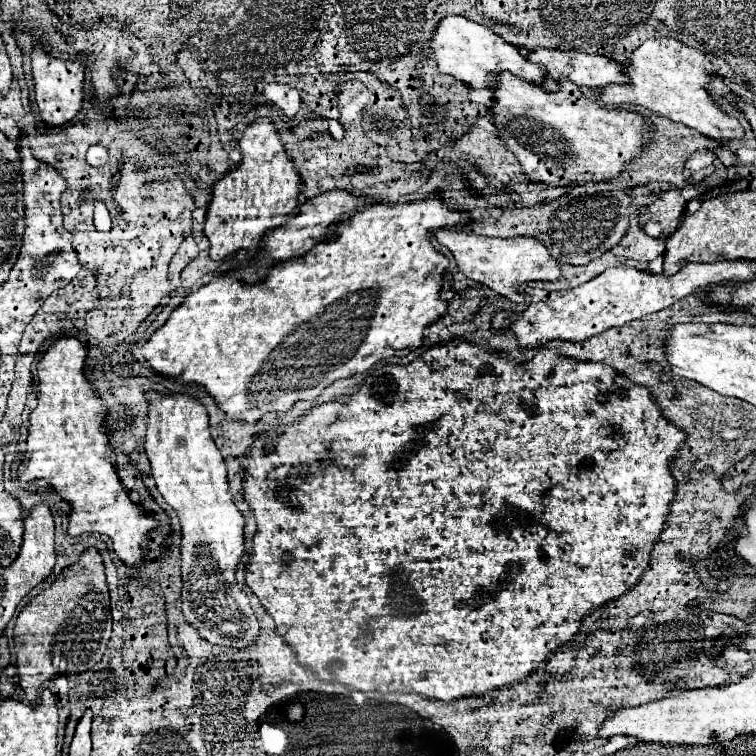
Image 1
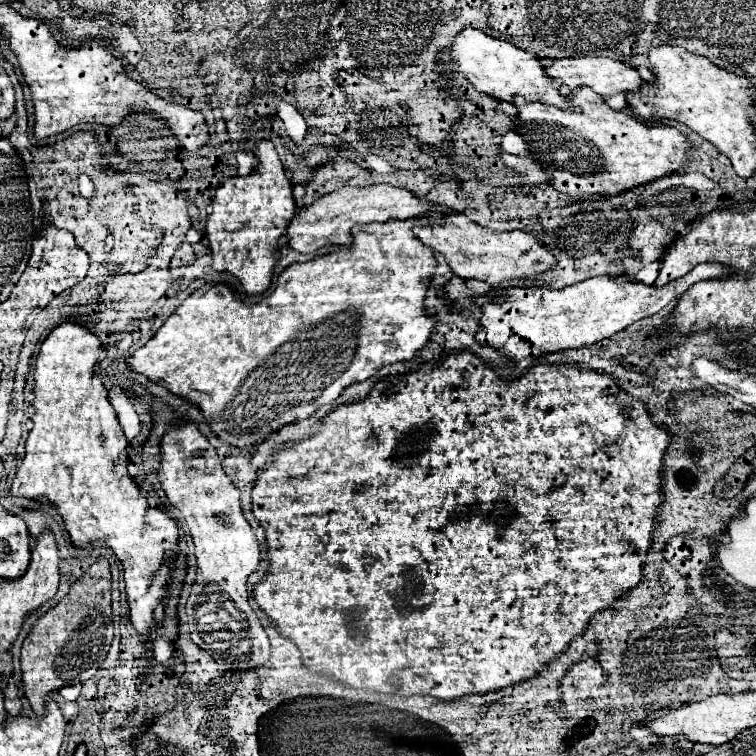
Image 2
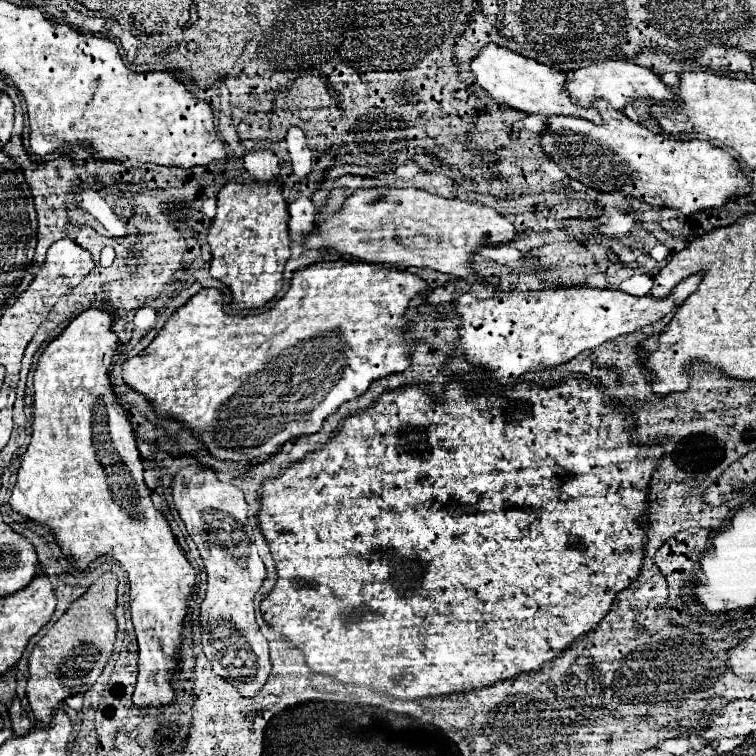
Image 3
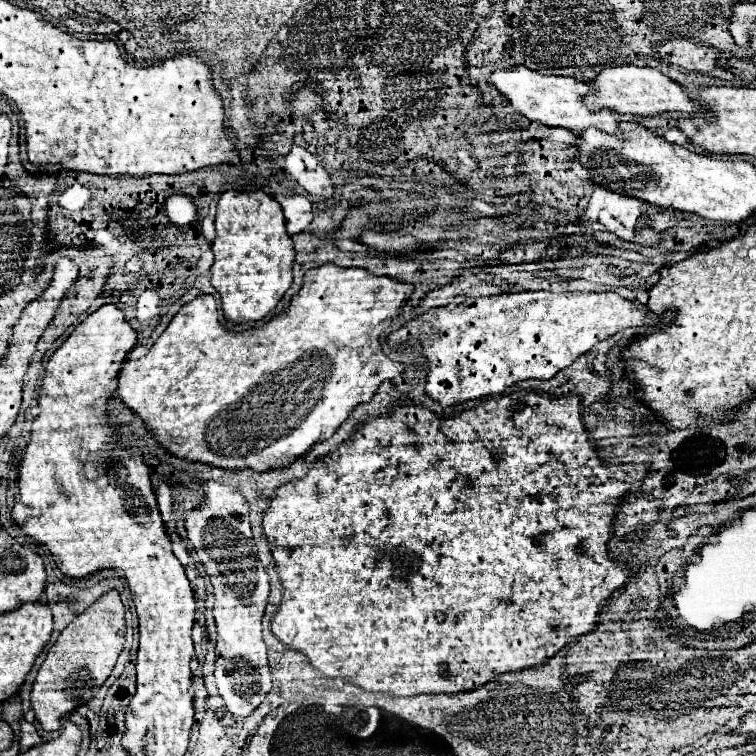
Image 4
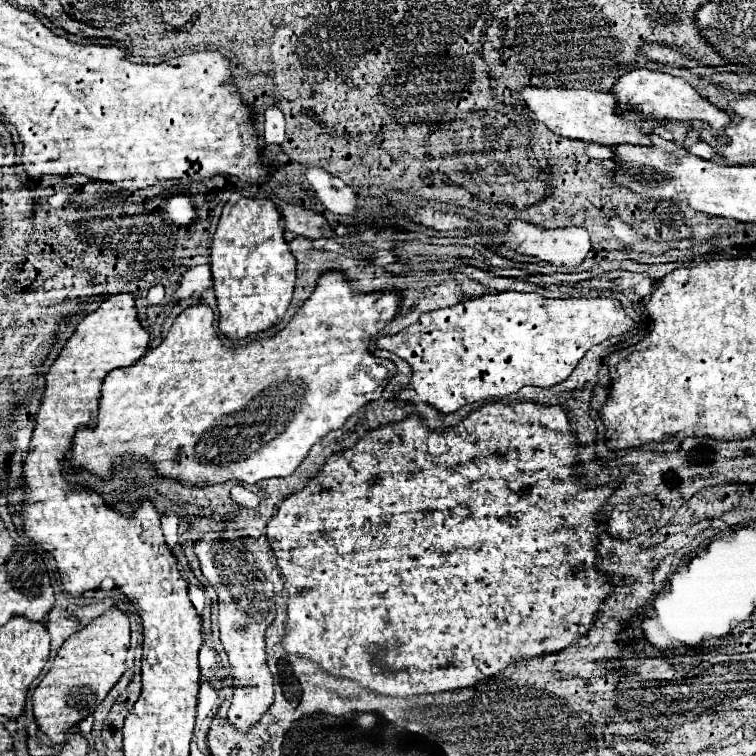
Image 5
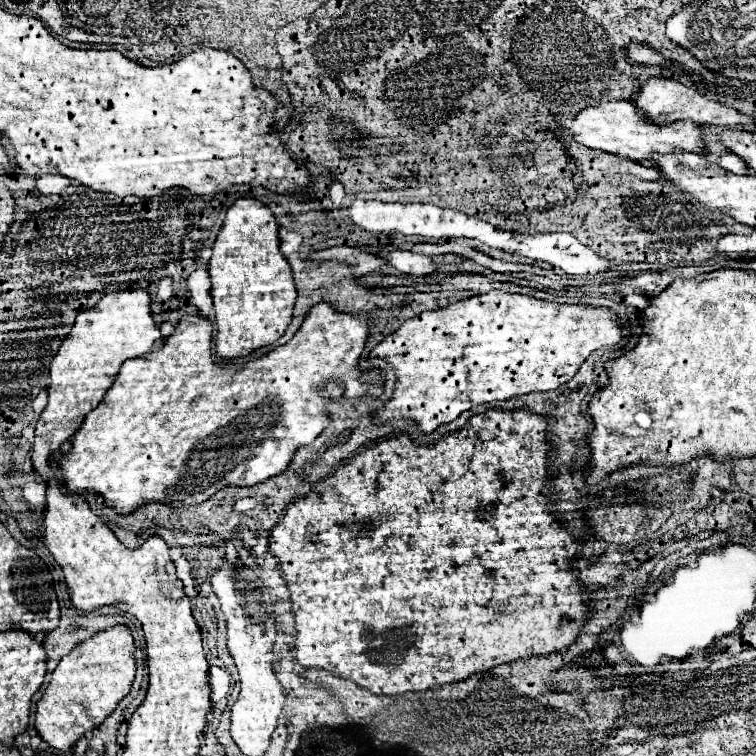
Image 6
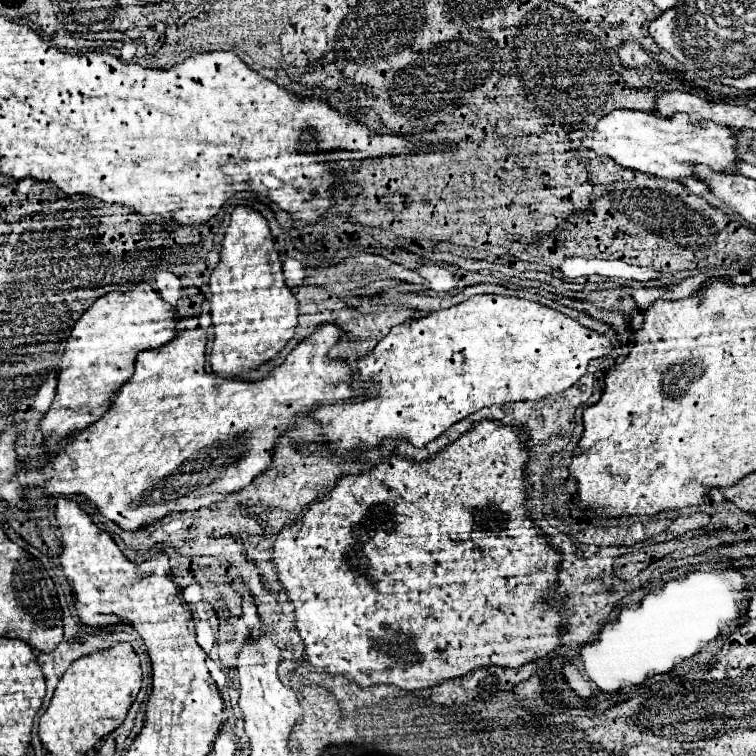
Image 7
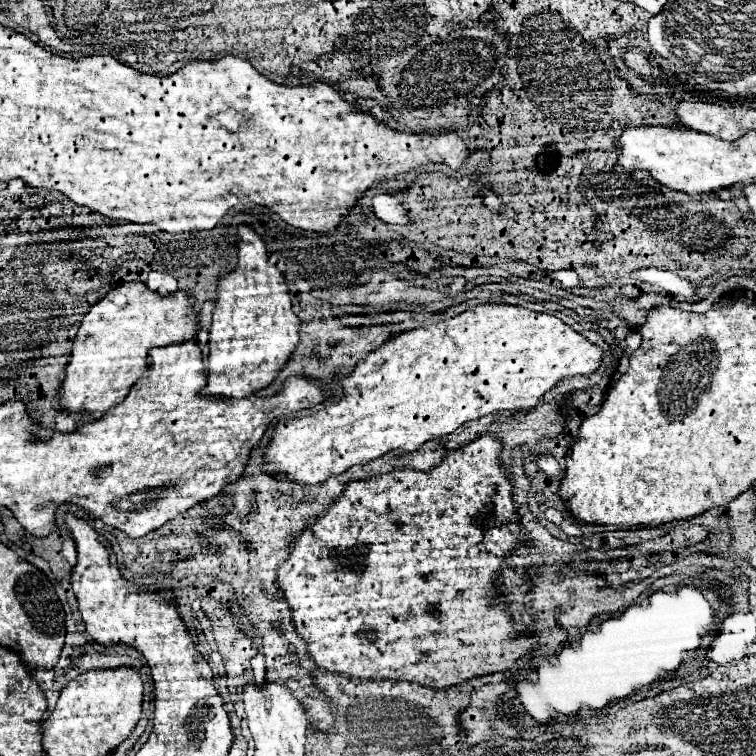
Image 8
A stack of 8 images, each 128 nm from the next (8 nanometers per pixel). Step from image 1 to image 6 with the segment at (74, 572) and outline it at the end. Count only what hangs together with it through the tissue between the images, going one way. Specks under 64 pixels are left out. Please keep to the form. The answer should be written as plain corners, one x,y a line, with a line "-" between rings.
114,626
84,640
64,656
36,706
36,730
40,738
48,746
68,752
80,738
98,728
132,688
136,674
134,652
136,646
130,630

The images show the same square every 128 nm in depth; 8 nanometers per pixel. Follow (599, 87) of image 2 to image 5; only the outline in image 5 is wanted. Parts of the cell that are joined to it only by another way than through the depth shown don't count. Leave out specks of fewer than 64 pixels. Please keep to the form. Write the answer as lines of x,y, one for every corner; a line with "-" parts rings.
632,70
628,74
624,74
612,92
618,102
620,108
624,110
636,110
642,112
644,116
656,118
656,120
702,120
708,122
714,130
724,128
732,122
730,114
716,108
714,104
710,104
708,100
704,100
686,80
664,74
664,72
654,72
654,70

